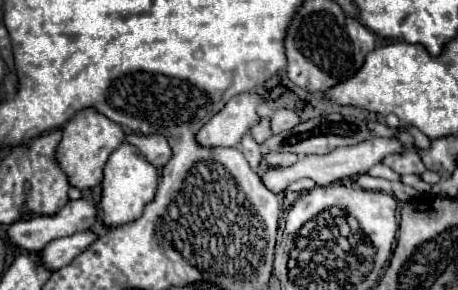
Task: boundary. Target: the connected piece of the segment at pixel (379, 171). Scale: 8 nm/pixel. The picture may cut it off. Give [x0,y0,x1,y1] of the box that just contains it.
[366,164,400,180]

